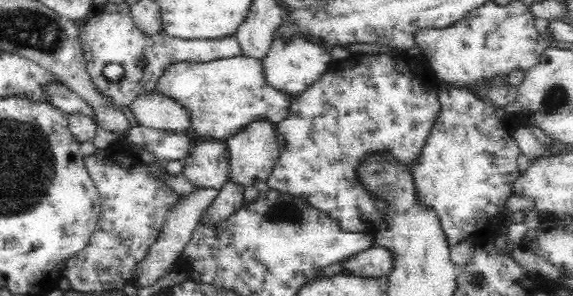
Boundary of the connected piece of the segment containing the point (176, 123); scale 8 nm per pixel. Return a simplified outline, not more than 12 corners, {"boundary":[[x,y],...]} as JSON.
{"boundary":[[157,92],[136,97],[137,126],[185,134],[186,110]]}

